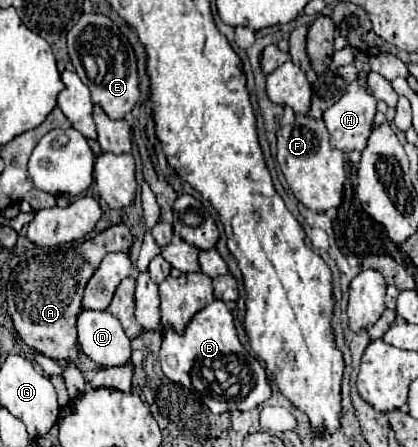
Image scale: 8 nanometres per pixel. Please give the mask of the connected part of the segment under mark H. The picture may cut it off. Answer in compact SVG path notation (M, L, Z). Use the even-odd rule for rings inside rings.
M359 72L357 80L353 80L343 96L323 112L323 122L331 134L331 146L341 152L353 152L353 150L363 150L367 146L367 138L373 130L373 118L377 112L377 100L367 86L367 72Z

